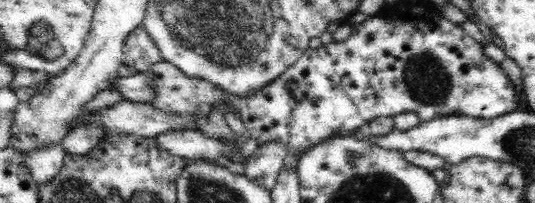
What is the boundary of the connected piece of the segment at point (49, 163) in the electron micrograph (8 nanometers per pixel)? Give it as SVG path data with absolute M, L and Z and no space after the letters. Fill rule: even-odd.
M54 145L42 151L32 151L24 155L23 160L32 180L39 186L44 187L57 177L62 170L63 160L67 152L61 145Z

